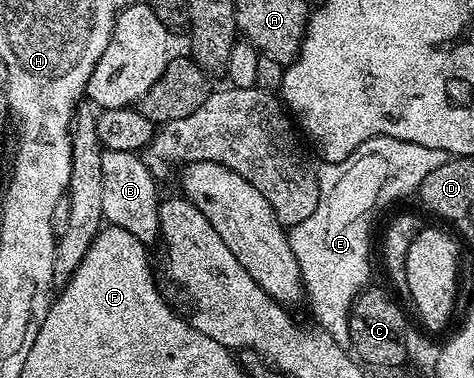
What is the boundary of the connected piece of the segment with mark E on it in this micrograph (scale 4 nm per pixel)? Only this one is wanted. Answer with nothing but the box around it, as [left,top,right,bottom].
[288,138,449,347]

